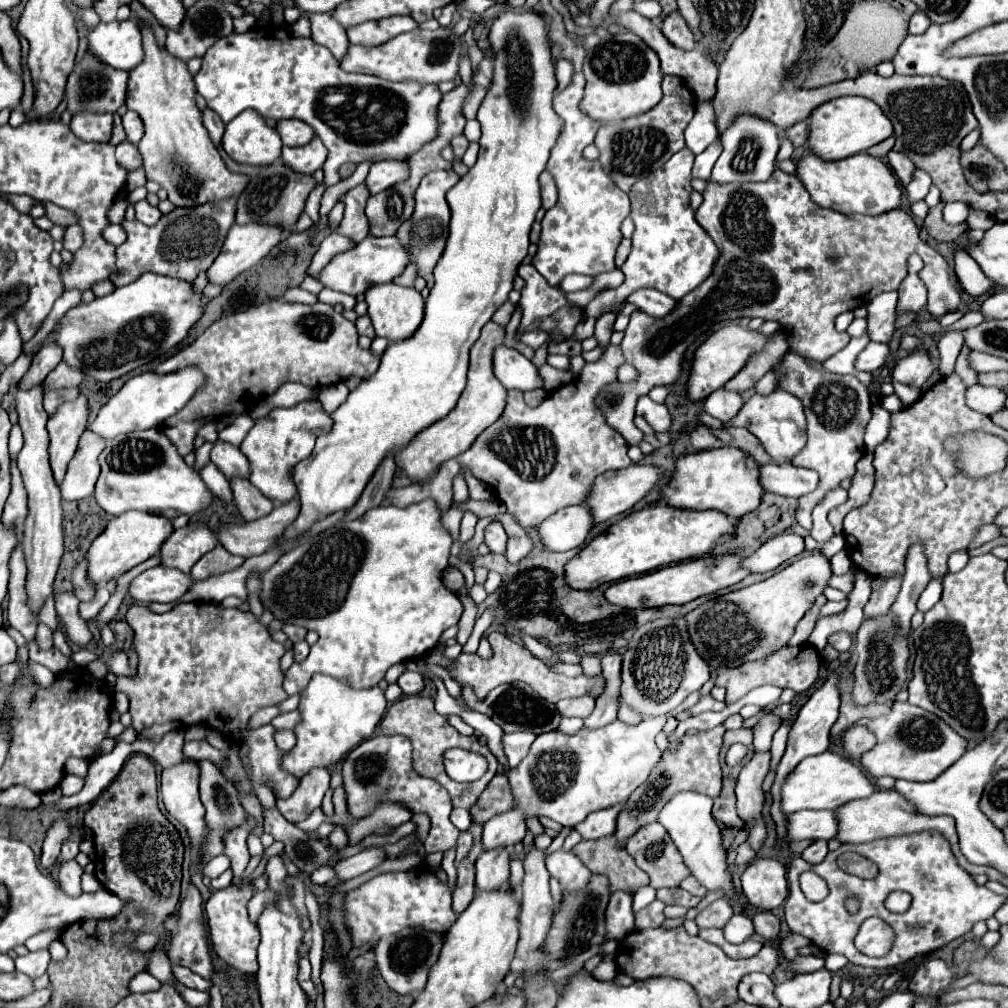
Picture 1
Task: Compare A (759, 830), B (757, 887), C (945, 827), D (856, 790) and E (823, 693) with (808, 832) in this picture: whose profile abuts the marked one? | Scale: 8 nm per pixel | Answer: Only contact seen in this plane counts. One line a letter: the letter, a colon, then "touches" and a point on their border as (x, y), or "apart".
A: apart
B: apart
C: touches (838, 823)
D: touches (812, 809)
E: touches (786, 828)

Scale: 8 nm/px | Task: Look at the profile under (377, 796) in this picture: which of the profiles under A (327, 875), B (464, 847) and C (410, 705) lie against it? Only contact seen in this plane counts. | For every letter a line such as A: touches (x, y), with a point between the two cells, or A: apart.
A: apart
B: touches (457, 839)
C: touches (414, 767)

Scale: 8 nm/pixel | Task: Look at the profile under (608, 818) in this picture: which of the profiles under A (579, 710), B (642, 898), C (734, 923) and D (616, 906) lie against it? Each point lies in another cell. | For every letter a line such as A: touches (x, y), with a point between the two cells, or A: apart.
A: apart
B: apart
C: apart
D: apart

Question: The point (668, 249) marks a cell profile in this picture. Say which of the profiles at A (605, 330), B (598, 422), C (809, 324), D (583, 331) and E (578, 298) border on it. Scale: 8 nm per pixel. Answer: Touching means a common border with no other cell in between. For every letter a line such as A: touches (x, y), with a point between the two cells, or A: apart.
A: touches (604, 313)
B: apart
C: touches (716, 259)
D: touches (589, 316)
E: touches (590, 301)

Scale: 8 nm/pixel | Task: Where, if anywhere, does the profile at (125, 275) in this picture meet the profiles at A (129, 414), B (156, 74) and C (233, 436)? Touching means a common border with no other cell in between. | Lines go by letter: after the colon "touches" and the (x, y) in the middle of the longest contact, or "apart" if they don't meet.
A: apart
B: touches (207, 202)
C: apart

